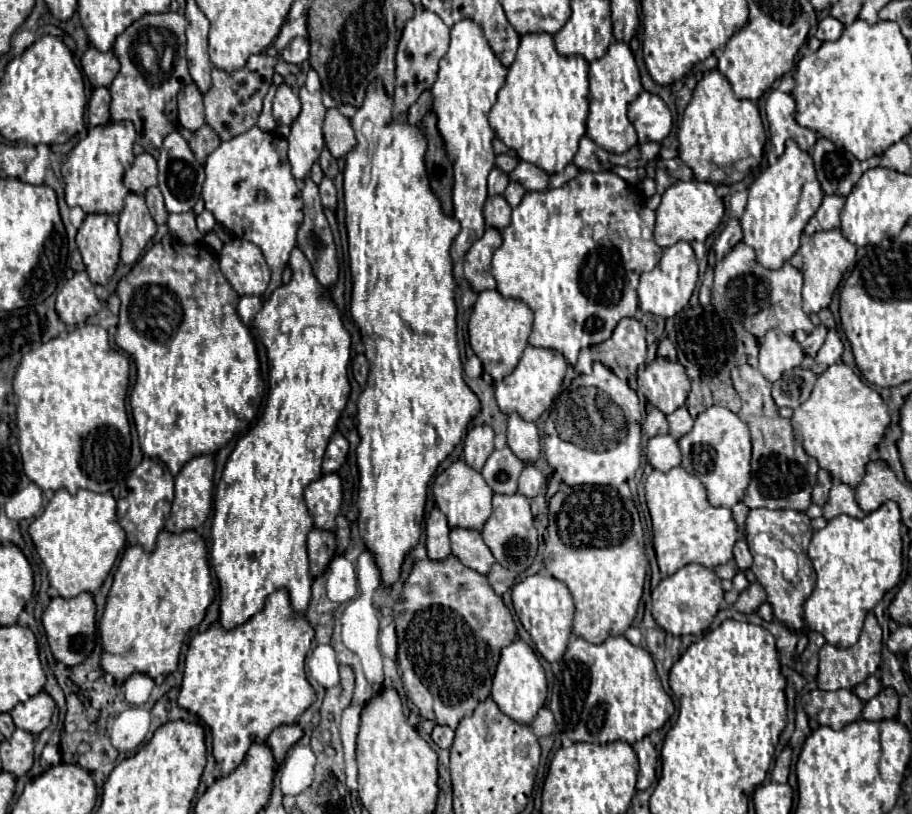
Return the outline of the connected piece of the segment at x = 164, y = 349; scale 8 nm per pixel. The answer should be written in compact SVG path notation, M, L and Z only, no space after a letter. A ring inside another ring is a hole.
M170 237L162 239L160 243L152 245L146 251L146 255L130 269L130 273L120 279L116 295L122 301L120 303L120 323L118 323L118 333L116 333L116 345L132 355L134 363L136 363L136 369L138 369L136 383L134 383L132 393L130 393L130 407L132 407L132 417L134 417L134 425L136 425L136 431L138 431L138 441L140 441L142 453L148 455L148 457L160 457L168 465L170 473L178 475L182 465L188 463L190 459L194 459L198 455L216 453L234 435L248 429L252 425L252 421L256 419L258 409L262 405L262 395L260 395L262 377L260 377L260 363L258 363L258 355L256 355L254 337L252 337L248 325L244 325L242 319L238 319L238 313L236 313L240 295L230 287L228 279L222 275L220 265L218 265L218 257L212 249L208 249L206 245L182 245L182 243L178 243L176 239L170 239Z

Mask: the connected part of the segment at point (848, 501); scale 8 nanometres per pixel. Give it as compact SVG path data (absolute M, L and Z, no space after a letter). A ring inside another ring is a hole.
M834 483L830 489L830 497L824 505L824 517L832 519L840 513L846 513L846 515L856 517L856 519L862 519L866 515L854 499L854 489L850 485L844 485L844 483Z

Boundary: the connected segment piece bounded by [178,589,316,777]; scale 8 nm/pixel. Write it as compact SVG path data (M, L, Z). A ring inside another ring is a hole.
M286 589L270 593L264 609L246 623L224 629L216 621L190 639L178 705L208 725L222 777L242 763L252 737L264 741L276 727L296 723L316 701L316 693L304 673L304 659L312 639L314 629L306 615L298 615L292 609Z

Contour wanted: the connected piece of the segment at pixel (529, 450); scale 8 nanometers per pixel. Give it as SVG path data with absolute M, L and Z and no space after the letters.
M518 413L508 415L508 447L524 463L534 463L540 457L540 437L532 421L524 421Z

